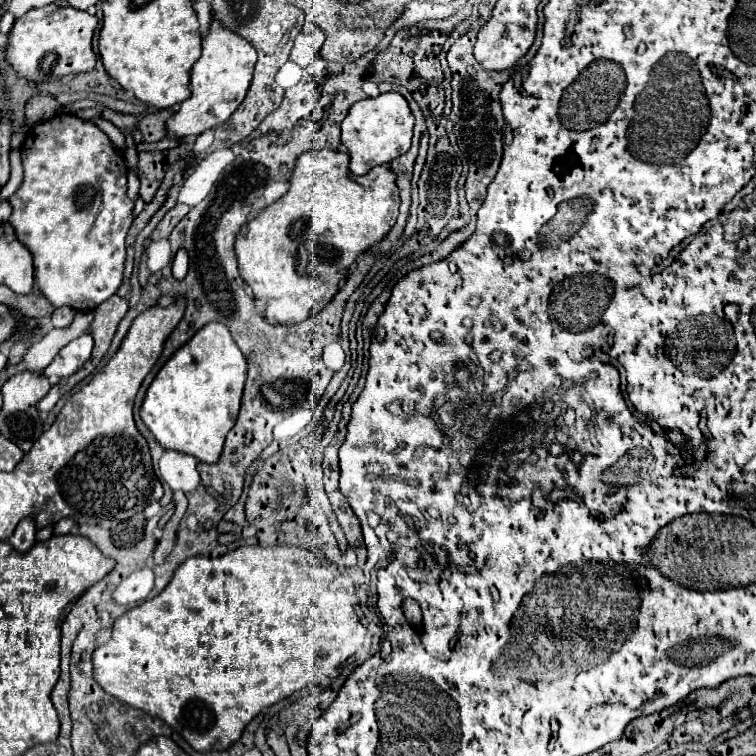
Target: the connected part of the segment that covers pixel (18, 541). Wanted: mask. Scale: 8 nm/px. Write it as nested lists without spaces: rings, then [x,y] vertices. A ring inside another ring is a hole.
[[[24,518],[24,520],[16,526],[16,530],[14,530],[14,534],[8,538],[8,542],[14,546],[14,550],[18,550],[18,552],[28,552],[28,550],[34,546],[34,542],[36,542],[36,524],[34,524],[34,520],[32,520],[32,518]]]

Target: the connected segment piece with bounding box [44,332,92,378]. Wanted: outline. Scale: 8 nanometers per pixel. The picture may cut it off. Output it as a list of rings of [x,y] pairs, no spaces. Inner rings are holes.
[[[86,332],[60,350],[60,354],[44,370],[44,376],[56,374],[60,378],[66,378],[66,376],[74,374],[78,368],[82,368],[84,362],[90,358],[90,354],[92,354],[92,336]]]

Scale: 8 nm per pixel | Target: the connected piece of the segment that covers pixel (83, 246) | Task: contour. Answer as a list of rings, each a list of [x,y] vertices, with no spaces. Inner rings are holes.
[[[58,114],[54,118],[50,118],[48,122],[42,122],[42,124],[36,124],[24,144],[22,144],[22,166],[24,166],[24,180],[20,184],[20,188],[8,198],[10,206],[12,206],[12,216],[10,216],[10,224],[12,228],[16,230],[16,236],[18,240],[30,248],[32,256],[34,256],[34,280],[36,284],[40,286],[42,294],[54,304],[54,306],[72,306],[74,310],[82,310],[82,312],[92,312],[98,304],[102,304],[104,300],[108,300],[110,296],[116,294],[116,290],[120,288],[122,284],[122,270],[124,270],[124,256],[126,256],[126,248],[124,248],[124,238],[126,238],[126,232],[134,220],[134,202],[128,198],[126,194],[126,174],[128,174],[128,168],[126,168],[126,162],[124,162],[124,156],[120,152],[114,150],[110,138],[100,130],[96,128],[90,120],[80,120],[78,116],[72,116],[72,114]]]

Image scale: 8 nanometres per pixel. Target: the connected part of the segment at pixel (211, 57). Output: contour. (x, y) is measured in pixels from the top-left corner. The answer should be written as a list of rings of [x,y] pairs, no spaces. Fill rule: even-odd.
[[[212,18],[208,34],[202,38],[202,56],[192,68],[192,96],[180,104],[180,110],[172,118],[168,118],[168,130],[180,138],[186,138],[190,134],[198,136],[204,130],[226,122],[250,88],[256,60],[258,52],[252,48],[252,44],[248,44],[248,40],[236,36],[232,30],[224,28],[220,20]]]

